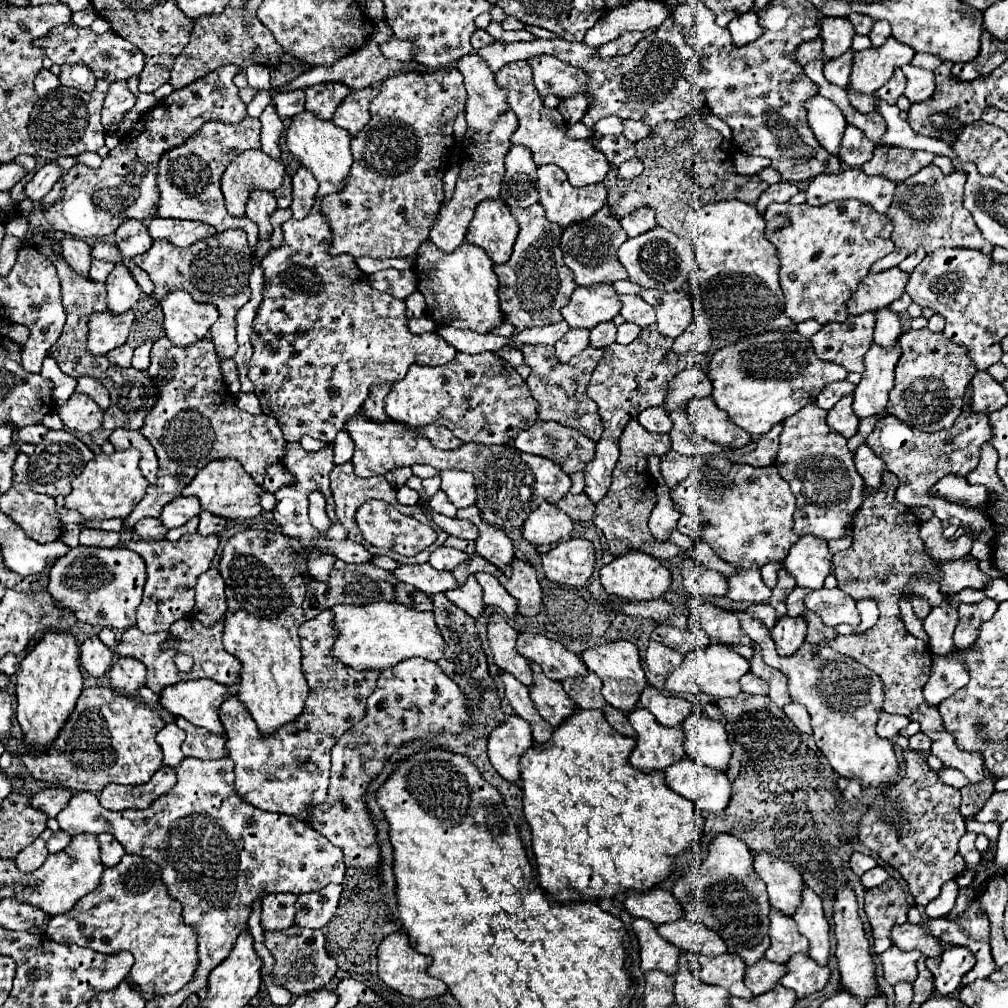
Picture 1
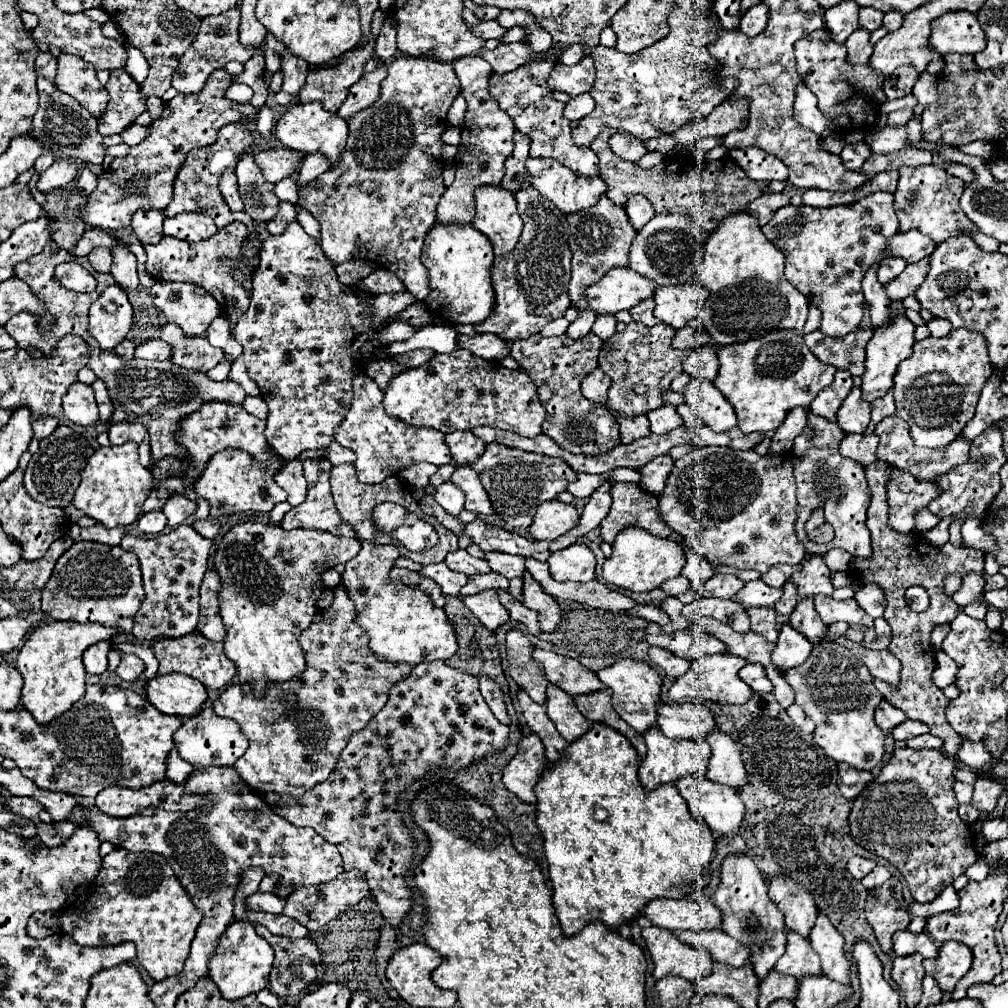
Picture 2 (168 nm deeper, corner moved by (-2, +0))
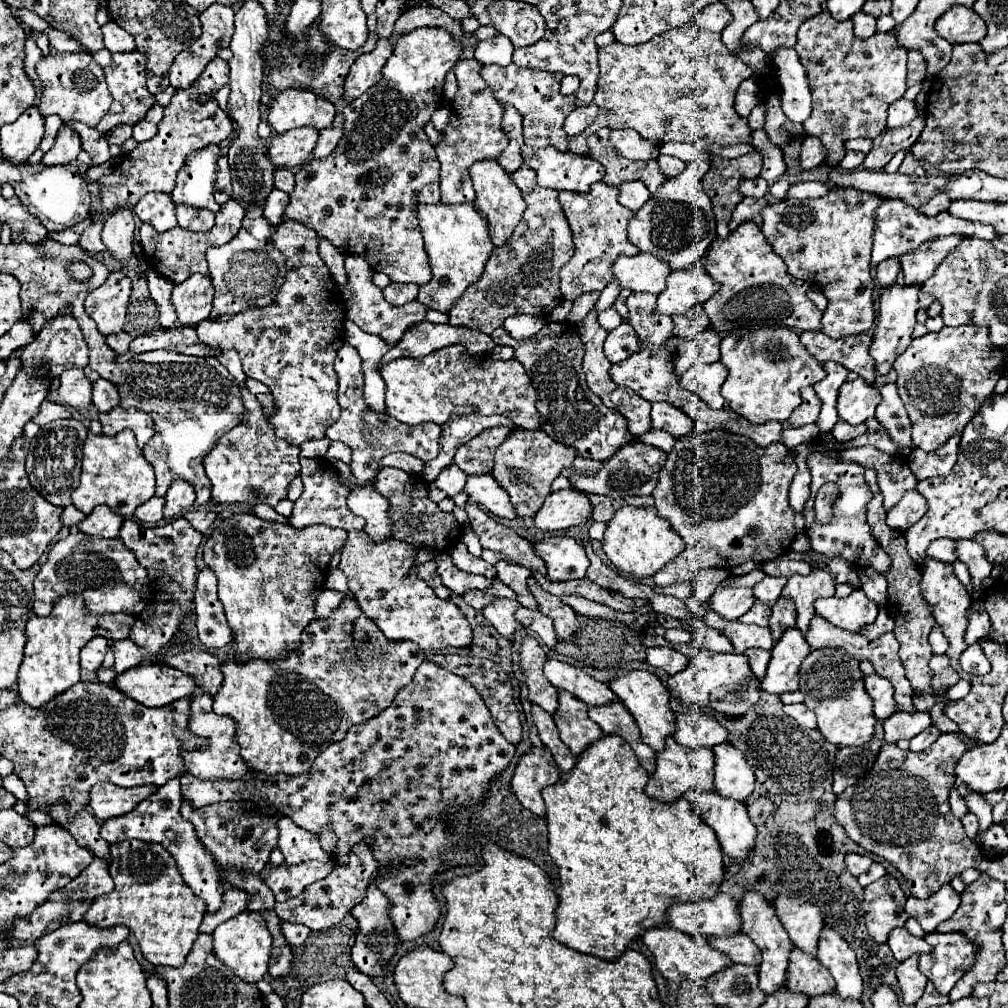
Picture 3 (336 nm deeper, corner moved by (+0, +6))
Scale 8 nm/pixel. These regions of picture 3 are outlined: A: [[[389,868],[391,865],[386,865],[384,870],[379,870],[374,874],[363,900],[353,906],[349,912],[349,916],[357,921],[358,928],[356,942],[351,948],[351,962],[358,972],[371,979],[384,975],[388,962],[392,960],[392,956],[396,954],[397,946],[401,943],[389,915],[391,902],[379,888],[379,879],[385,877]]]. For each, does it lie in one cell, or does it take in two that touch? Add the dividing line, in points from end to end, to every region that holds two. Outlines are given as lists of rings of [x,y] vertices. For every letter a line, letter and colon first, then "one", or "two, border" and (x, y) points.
A: one

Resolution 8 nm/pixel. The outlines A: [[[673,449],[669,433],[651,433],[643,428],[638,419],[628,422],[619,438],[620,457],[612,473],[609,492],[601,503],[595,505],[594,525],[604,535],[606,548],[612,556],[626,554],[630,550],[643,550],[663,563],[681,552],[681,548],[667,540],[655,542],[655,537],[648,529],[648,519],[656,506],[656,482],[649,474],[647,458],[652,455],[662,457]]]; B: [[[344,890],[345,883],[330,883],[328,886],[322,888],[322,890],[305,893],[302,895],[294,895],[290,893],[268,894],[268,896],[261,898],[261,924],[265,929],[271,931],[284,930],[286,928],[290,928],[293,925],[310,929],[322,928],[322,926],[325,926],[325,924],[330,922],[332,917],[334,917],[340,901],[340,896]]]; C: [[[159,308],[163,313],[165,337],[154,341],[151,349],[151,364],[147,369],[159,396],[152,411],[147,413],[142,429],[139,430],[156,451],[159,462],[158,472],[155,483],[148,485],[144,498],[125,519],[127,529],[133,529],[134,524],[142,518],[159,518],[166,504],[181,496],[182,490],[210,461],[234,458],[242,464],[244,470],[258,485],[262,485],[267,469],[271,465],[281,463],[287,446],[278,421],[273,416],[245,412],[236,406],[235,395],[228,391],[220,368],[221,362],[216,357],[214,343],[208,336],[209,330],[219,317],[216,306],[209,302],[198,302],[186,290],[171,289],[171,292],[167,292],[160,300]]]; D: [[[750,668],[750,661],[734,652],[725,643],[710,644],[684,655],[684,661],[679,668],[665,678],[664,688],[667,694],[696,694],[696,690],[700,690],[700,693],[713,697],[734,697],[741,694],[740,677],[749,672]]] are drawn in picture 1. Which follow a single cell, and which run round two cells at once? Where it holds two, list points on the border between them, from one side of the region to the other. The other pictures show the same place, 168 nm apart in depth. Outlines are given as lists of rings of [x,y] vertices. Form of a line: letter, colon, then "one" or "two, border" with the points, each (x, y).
A: one
B: two, border (297, 895), (294, 901), (294, 924)
C: two, border (207, 336), (184, 346), (176, 345), (165, 337)
D: one

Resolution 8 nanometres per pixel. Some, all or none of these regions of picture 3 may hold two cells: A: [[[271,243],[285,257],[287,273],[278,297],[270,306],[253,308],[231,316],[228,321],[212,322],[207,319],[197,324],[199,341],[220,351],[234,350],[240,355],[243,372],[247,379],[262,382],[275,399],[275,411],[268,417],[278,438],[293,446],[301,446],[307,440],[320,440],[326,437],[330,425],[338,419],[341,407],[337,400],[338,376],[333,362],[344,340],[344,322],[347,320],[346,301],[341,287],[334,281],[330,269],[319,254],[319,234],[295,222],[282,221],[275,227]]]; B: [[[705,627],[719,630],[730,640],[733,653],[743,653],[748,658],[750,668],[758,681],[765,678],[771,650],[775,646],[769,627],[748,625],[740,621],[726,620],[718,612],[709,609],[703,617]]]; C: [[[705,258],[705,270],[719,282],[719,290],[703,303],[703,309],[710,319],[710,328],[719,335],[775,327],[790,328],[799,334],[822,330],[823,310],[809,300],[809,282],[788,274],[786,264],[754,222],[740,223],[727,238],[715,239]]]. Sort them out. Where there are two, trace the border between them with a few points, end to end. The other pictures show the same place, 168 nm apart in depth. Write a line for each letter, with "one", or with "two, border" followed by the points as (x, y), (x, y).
A: one
B: two, border (770, 651), (761, 647), (750, 647), (742, 652)
C: one

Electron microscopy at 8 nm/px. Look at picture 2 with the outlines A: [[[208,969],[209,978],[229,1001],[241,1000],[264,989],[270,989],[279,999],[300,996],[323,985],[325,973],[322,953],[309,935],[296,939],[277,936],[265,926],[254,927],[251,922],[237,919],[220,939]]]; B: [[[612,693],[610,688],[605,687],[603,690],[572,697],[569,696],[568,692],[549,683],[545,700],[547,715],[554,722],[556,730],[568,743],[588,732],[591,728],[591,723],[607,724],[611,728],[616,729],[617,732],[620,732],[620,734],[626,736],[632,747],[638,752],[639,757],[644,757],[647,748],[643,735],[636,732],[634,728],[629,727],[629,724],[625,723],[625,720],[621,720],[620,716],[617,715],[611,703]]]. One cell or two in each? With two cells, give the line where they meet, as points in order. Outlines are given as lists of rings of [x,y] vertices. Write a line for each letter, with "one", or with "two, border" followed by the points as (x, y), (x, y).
A: two, border (255, 927), (255, 931), (269, 945), (273, 952), (273, 960), (266, 984), (267, 988)
B: two, border (574, 697), (573, 700), (577, 709), (591, 722)

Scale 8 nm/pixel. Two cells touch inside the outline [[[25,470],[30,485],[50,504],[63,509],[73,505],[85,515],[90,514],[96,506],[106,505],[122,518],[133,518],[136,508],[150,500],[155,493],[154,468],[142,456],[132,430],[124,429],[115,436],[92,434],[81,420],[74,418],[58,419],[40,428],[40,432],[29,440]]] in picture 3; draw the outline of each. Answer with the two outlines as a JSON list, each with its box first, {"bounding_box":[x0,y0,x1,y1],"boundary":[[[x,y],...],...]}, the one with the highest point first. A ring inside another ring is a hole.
[{"bounding_box":[25,419,89,508],"boundary":[[[58,419],[40,428],[29,440],[25,470],[30,485],[50,504],[66,508],[72,503],[72,492],[78,487],[83,462],[83,447],[89,430],[81,420]]]},{"bounding_box":[72,429,155,518],"boundary":[[[124,429],[115,436],[89,432],[83,447],[79,484],[72,492],[72,503],[85,515],[96,506],[106,505],[122,518],[133,518],[136,508],[152,498],[155,483],[154,468],[142,456],[132,430]]]}]

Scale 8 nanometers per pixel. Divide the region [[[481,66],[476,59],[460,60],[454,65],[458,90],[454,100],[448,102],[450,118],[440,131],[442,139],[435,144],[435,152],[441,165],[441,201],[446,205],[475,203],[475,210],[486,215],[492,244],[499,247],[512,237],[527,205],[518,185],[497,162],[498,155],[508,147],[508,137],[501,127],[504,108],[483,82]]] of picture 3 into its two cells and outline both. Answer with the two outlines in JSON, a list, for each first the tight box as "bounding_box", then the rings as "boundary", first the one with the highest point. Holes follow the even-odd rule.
[{"bounding_box":[435,59,508,205],"boundary":[[[464,59],[453,67],[458,90],[454,100],[448,102],[450,118],[447,126],[440,131],[442,139],[435,144],[436,157],[441,165],[441,201],[446,205],[475,203],[475,190],[469,174],[470,166],[482,160],[497,160],[498,155],[508,147],[508,137],[501,127],[503,104],[493,97],[492,90],[483,82],[480,76],[481,66],[476,59]]]},{"bounding_box":[469,160,526,247],"boundary":[[[482,160],[475,162],[469,169],[470,179],[475,190],[475,210],[485,214],[490,239],[495,247],[503,246],[512,237],[517,222],[520,221],[526,209],[526,202],[522,197],[518,185],[514,184],[510,174],[498,164],[497,160]]]}]

